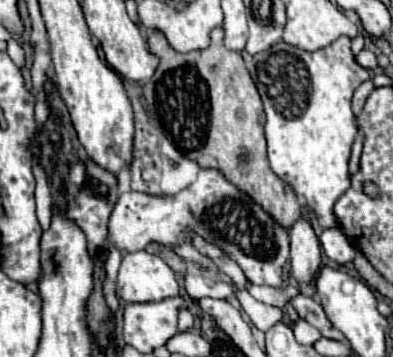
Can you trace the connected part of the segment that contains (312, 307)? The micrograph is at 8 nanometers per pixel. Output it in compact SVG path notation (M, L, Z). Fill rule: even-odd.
M295 297L295 299L291 301L291 305L293 305L295 311L299 313L299 317L303 317L303 319L309 321L313 327L317 327L323 337L335 339L335 341L345 341L343 333L331 325L331 321L327 319L321 303L317 303L313 297Z

